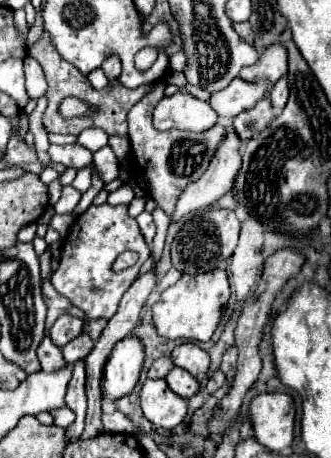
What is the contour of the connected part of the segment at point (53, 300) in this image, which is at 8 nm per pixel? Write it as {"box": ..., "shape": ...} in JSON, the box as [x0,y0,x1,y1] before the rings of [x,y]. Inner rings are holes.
{"box":[43,281,85,330],"shape":[[[43,281],[43,298],[47,306],[46,330],[51,328],[57,318],[67,313],[67,309],[69,309],[71,315],[77,315],[77,317],[85,319],[85,315],[83,315],[79,309],[75,309],[68,299],[55,291],[49,281]],[[77,311],[79,311],[79,313],[77,313]]]}

